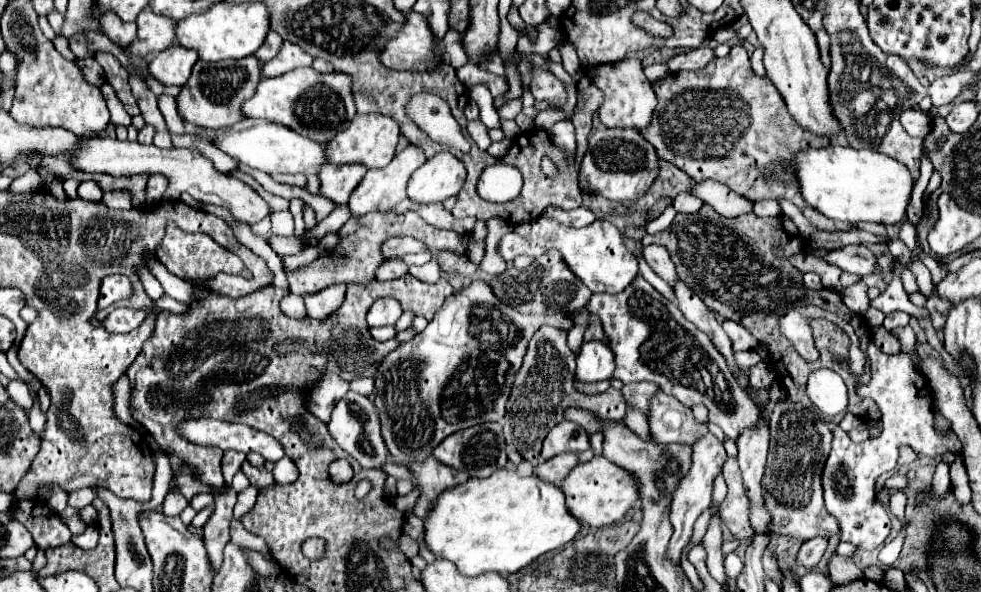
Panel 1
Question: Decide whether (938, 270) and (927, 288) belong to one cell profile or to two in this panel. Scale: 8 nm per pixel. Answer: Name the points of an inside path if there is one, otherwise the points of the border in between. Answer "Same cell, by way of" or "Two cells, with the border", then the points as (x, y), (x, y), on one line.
Two cells, with the border (919, 249), (920, 259), (922, 260), (924, 265), (928, 267), (931, 273), (934, 286), (936, 286)

